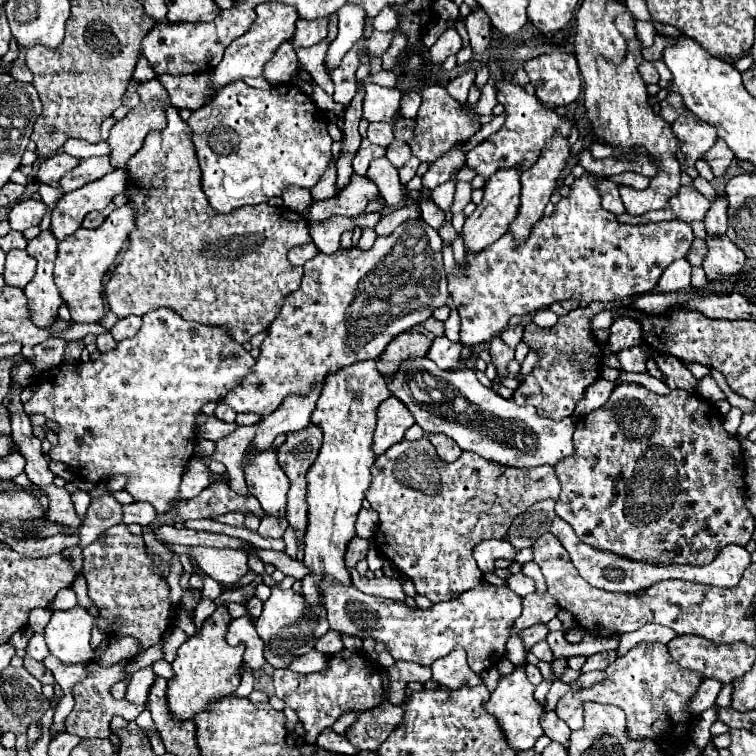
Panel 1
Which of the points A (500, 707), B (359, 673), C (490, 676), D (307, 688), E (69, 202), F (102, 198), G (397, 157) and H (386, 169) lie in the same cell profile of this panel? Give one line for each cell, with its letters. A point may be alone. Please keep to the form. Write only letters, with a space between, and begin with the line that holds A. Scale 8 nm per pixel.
A
B D
C
E F
G
H

